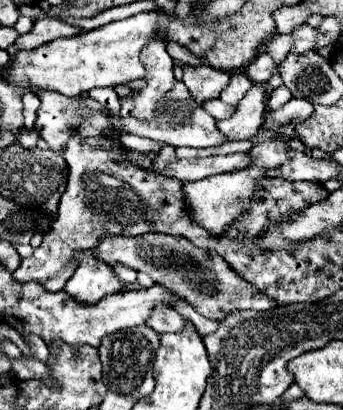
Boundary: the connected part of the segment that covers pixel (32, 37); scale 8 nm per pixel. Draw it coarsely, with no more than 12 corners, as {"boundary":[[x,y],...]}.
{"boundary":[[36,19],[34,29],[16,39],[18,49],[36,49],[50,39],[84,31],[62,19]]}

